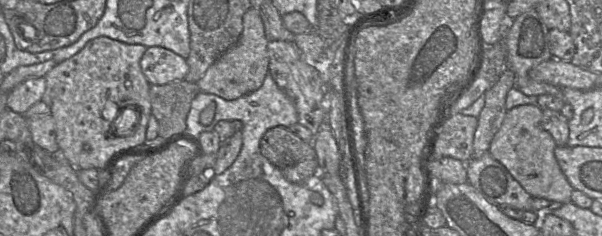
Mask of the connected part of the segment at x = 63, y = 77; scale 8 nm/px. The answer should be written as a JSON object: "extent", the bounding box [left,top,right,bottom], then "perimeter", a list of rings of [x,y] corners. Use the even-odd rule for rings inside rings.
{"extent":[42,36,152,170],"perimeter":[[[106,36],[97,37],[46,74],[42,101],[50,107],[55,120],[56,139],[62,157],[77,170],[101,170],[114,152],[140,146],[147,140],[147,126],[152,115],[151,84],[141,68],[141,59],[147,48]],[[130,109],[137,111],[136,125],[132,130],[119,131],[118,126],[124,116],[130,114]]]}

